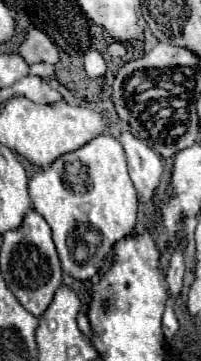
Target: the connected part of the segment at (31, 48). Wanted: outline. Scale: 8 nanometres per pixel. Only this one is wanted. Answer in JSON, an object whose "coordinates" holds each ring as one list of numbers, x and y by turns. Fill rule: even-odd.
{"coordinates":[[29,29,27,37,25,37,25,43,19,47,19,55,25,57,25,61,31,65,31,63,57,63,59,61,59,51,57,51,57,45,45,35,41,33,39,29]]}

